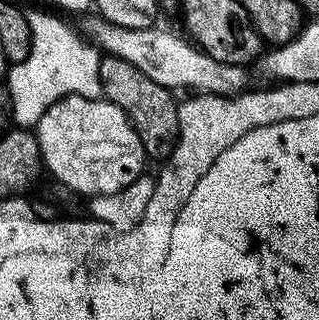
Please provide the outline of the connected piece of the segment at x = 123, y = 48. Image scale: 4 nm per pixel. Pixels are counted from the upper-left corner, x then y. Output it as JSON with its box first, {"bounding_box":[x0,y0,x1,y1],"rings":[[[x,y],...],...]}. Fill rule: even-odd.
{"bounding_box":[83,17,250,95],"rings":[[[92,17],[86,20],[83,34],[102,55],[135,64],[135,68],[155,80],[155,84],[171,92],[185,90],[181,92],[237,95],[250,89],[250,71],[246,67],[228,66],[207,56],[202,50],[198,50],[188,37],[180,33],[177,35],[173,30],[160,30],[160,25],[157,24],[147,28],[119,28],[119,24],[111,24],[103,17]]]}

